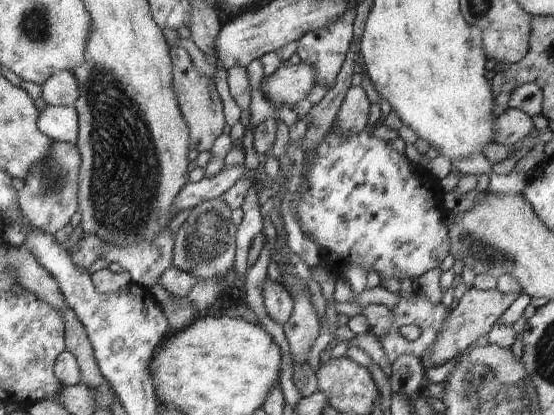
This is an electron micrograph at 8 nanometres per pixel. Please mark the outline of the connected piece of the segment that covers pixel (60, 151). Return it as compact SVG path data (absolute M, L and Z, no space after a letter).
M51 143L49 155L33 163L27 177L23 180L25 187L17 192L19 197L19 209L23 216L36 229L44 233L52 234L63 229L71 221L71 217L77 212L78 176L81 166L81 157L77 149L69 143Z

